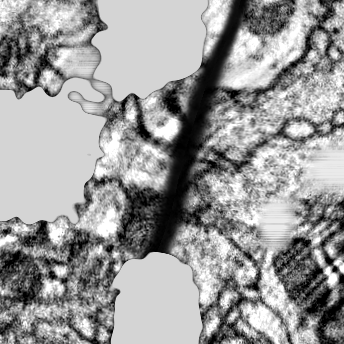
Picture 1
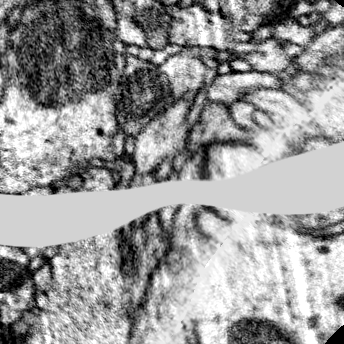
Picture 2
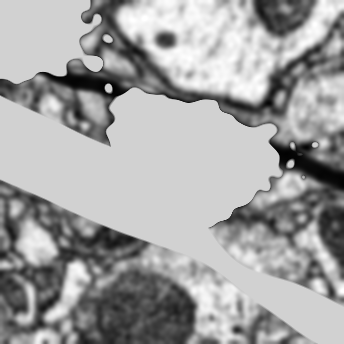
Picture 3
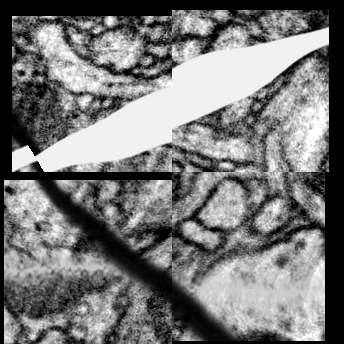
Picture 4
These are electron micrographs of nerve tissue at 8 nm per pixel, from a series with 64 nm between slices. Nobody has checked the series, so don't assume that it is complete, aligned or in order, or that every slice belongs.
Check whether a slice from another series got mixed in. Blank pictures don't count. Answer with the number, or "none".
none

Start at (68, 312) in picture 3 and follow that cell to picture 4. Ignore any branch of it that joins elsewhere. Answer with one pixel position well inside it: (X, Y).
(61, 63)

